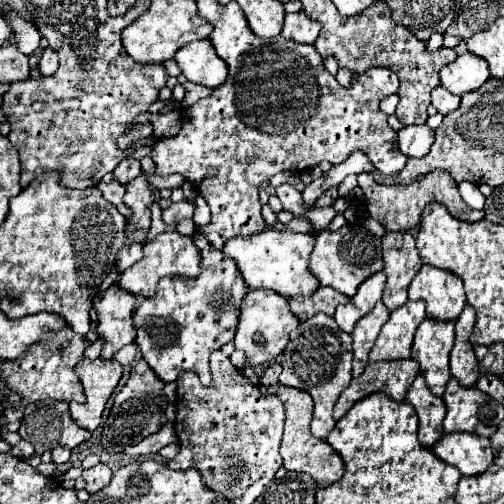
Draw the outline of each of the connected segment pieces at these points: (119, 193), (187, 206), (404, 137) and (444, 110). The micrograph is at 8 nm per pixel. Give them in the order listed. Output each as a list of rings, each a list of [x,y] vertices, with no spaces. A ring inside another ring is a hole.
[[[112,180],[112,182],[100,182],[98,184],[98,188],[102,190],[102,194],[104,194],[104,198],[108,200],[108,202],[112,202],[124,216],[126,214],[130,214],[130,210],[126,210],[126,204],[122,202],[122,196],[124,196],[124,186],[120,184],[120,182],[116,182],[116,180]]]
[[[182,200],[182,202],[172,204],[166,210],[162,210],[162,220],[166,224],[178,224],[178,222],[182,222],[186,218],[192,218],[194,212],[196,212],[196,206],[192,202],[188,202],[188,200]]]
[[[426,124],[422,126],[404,126],[398,130],[398,146],[406,156],[424,156],[434,142],[434,130]]]
[[[436,86],[432,90],[432,106],[440,112],[440,114],[450,114],[460,106],[460,96],[450,94],[444,86]]]

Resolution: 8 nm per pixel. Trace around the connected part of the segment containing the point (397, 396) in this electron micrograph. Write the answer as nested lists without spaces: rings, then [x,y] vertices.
[[[412,358],[394,362],[370,362],[366,370],[358,378],[352,378],[350,386],[340,394],[334,406],[334,418],[340,420],[354,402],[372,392],[384,392],[394,400],[402,400],[418,372],[420,366]]]

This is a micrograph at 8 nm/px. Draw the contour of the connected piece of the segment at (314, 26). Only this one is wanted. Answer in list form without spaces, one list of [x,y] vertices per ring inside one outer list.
[[[296,12],[296,14],[286,14],[284,20],[284,28],[282,28],[282,36],[286,40],[294,40],[300,44],[314,44],[320,32],[320,24],[306,18],[304,12]]]

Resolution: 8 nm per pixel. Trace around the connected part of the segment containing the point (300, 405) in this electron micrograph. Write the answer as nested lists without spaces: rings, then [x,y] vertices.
[[[280,384],[276,390],[276,396],[280,398],[280,402],[284,404],[284,410],[286,410],[286,426],[284,426],[284,436],[282,436],[282,444],[280,444],[280,456],[284,460],[284,468],[310,474],[318,482],[320,488],[338,482],[342,478],[346,466],[344,466],[340,454],[326,440],[318,440],[310,434],[310,420],[312,420],[312,408],[314,408],[310,394],[306,394],[304,390]]]

